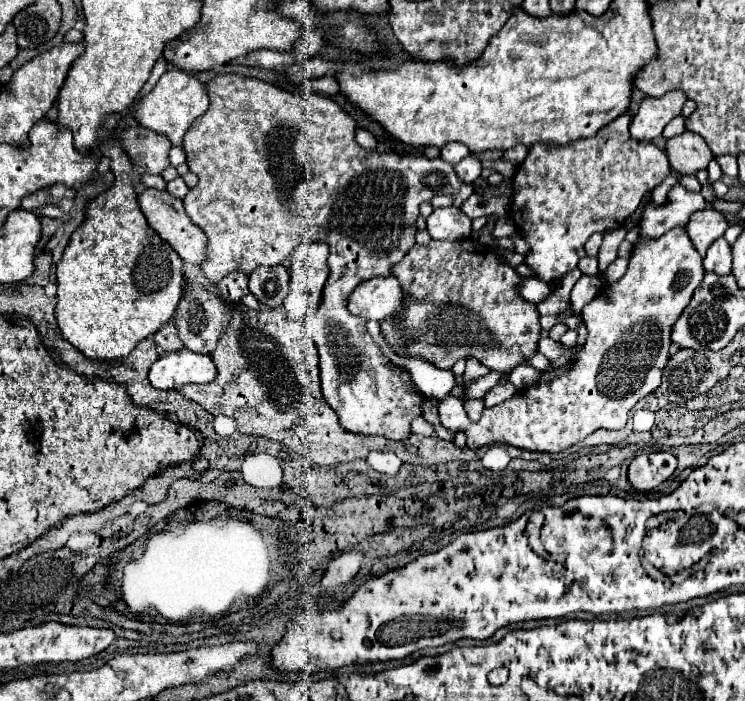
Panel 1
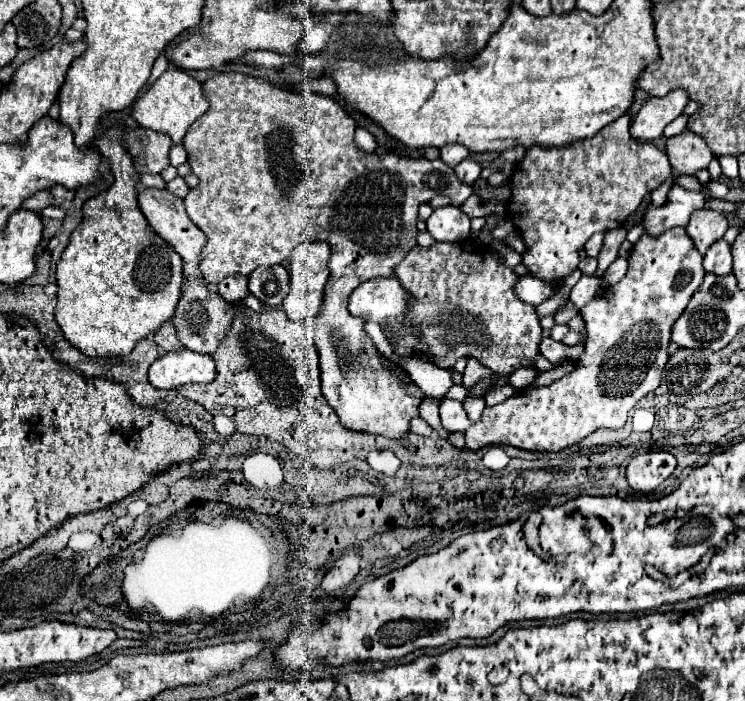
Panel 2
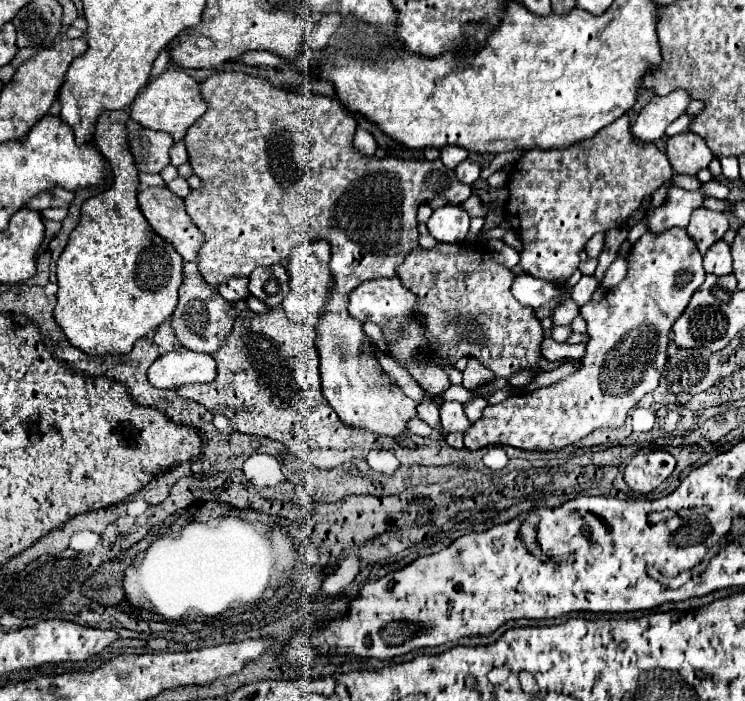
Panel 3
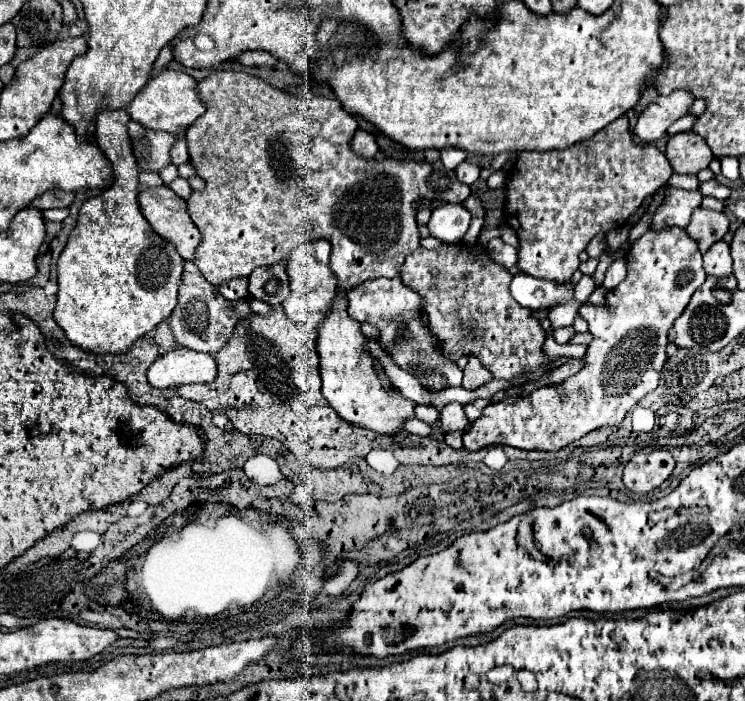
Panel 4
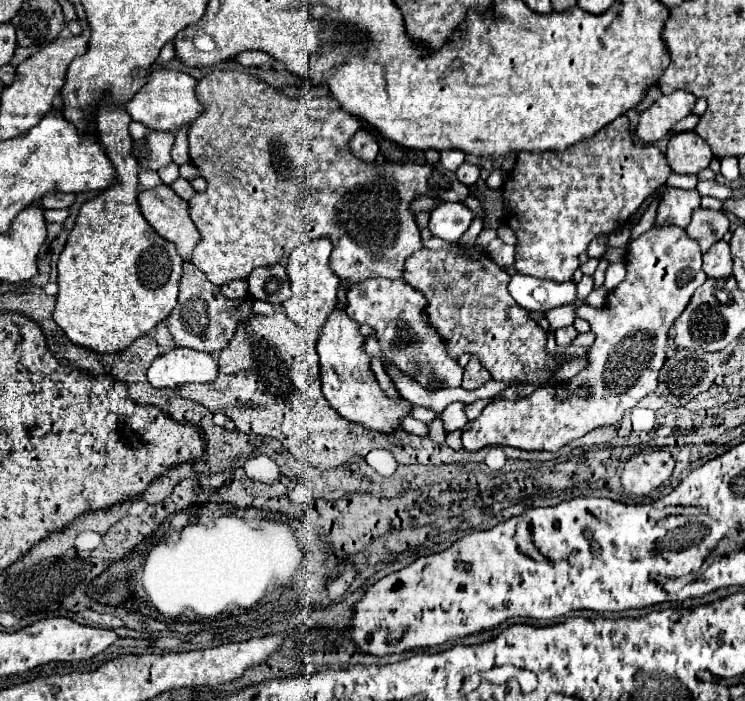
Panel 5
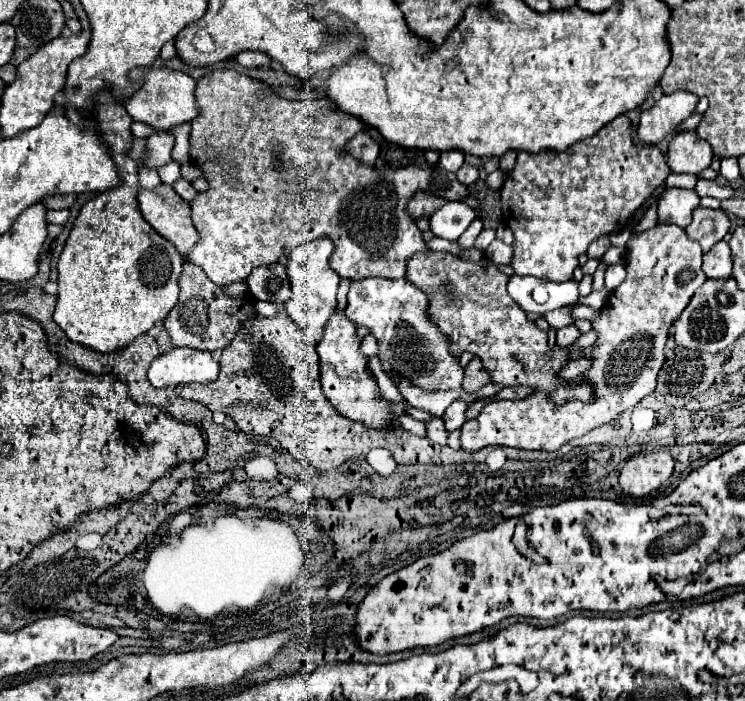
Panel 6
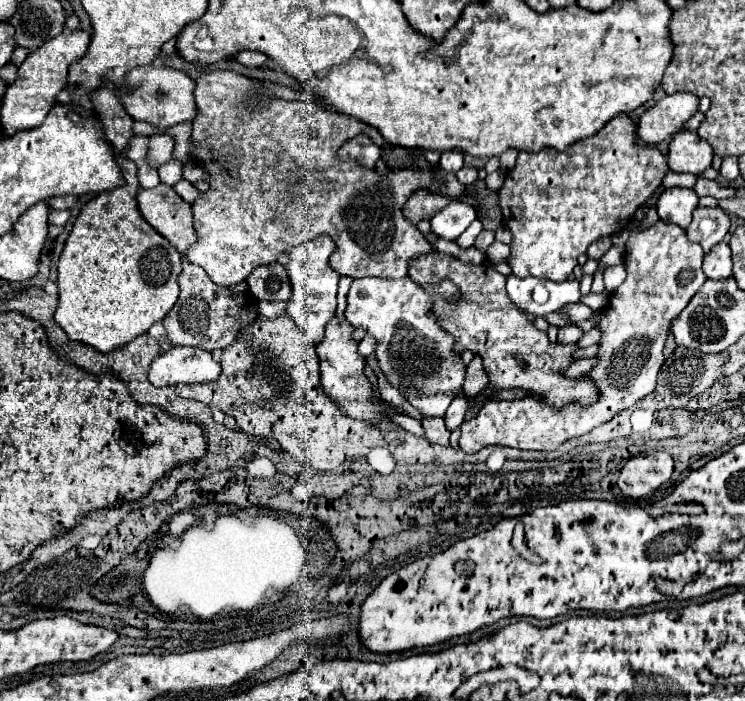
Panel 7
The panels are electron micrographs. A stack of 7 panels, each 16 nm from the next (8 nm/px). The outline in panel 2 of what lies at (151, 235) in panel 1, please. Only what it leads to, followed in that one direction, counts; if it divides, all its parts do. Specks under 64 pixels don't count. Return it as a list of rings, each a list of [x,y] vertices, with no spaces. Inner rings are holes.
[[[118,114],[114,118],[116,118],[116,124],[112,128],[106,128],[106,122],[102,124],[102,132],[106,130],[106,134],[98,136],[96,146],[110,160],[110,168],[116,180],[106,192],[86,202],[84,220],[72,232],[70,242],[56,270],[56,278],[58,278],[58,294],[56,294],[58,304],[54,310],[56,322],[64,338],[90,358],[116,358],[116,356],[126,356],[128,352],[132,352],[136,342],[140,342],[148,334],[154,334],[166,320],[174,316],[176,304],[180,300],[180,288],[184,282],[182,258],[174,252],[174,248],[168,242],[164,242],[150,228],[142,210],[138,208],[136,190],[134,190],[136,182],[132,178],[134,166],[132,166],[130,154],[122,146],[126,114]]]

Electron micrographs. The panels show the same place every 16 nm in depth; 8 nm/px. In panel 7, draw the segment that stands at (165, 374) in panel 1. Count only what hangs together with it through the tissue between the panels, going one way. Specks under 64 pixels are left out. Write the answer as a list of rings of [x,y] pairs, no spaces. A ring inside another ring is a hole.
[[[172,348],[152,360],[148,380],[154,386],[178,386],[190,382],[214,382],[220,364],[200,348]]]

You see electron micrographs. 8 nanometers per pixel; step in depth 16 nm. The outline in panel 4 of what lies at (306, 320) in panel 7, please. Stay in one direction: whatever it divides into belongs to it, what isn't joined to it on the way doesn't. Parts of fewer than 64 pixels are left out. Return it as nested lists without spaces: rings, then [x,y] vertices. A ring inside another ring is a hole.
[[[314,240],[314,242],[300,244],[296,250],[292,250],[288,258],[288,266],[286,266],[286,272],[290,276],[290,296],[282,304],[284,312],[292,322],[310,326],[314,330],[320,324],[320,320],[326,316],[328,306],[334,298],[334,290],[336,290],[336,278],[332,276],[332,270],[328,266],[330,248],[332,246],[326,240]]]

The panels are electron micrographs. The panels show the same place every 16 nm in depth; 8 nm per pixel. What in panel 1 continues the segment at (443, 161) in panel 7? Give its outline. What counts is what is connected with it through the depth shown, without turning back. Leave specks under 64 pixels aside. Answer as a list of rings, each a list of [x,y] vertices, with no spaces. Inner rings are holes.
[[[452,142],[452,144],[446,144],[442,150],[440,150],[440,158],[442,160],[446,160],[446,162],[450,162],[452,166],[456,166],[462,158],[466,158],[470,154],[470,150],[464,146],[464,144],[460,144],[460,142]]]

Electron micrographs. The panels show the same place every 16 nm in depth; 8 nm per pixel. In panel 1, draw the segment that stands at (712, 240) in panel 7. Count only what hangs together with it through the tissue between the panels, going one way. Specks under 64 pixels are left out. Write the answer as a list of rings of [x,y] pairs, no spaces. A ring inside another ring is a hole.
[[[706,208],[704,212],[694,212],[690,216],[686,232],[688,232],[688,238],[692,240],[692,246],[698,250],[700,256],[704,256],[708,246],[716,238],[720,238],[726,228],[728,228],[726,218],[720,212]]]

